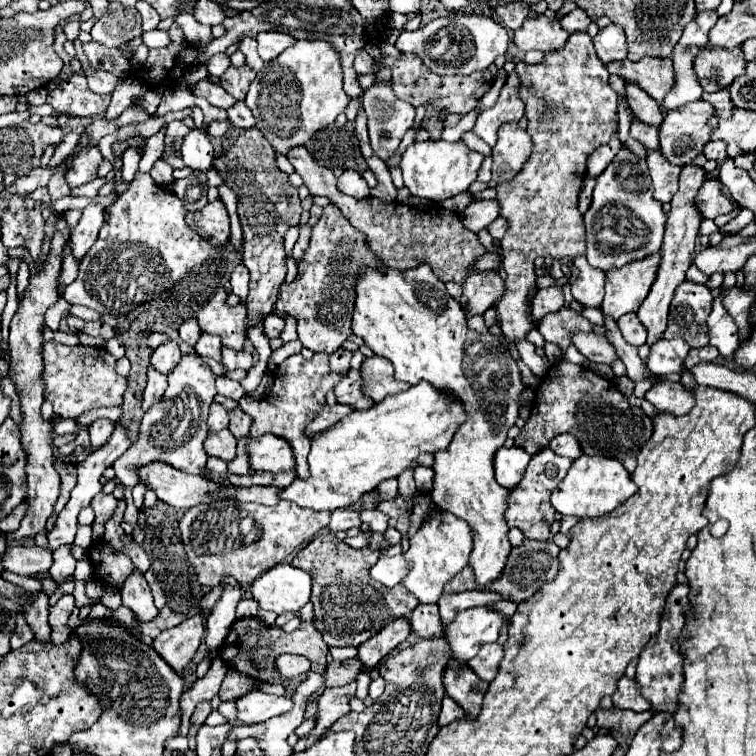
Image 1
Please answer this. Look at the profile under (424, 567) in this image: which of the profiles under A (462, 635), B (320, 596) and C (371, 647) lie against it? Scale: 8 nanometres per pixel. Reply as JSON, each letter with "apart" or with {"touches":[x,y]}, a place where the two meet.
{"A":"apart","B":{"touches":[410,592]},"C":"apart"}

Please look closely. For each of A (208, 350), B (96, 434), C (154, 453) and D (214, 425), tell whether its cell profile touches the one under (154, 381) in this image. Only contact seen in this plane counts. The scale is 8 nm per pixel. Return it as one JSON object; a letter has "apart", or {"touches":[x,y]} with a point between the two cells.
{"A":"apart","B":"apart","C":{"touches":[162,394]},"D":"apart"}

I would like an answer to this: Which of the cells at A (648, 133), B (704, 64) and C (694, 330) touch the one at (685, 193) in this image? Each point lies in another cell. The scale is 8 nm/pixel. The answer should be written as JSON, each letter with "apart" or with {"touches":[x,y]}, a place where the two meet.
{"A":"apart","B":"apart","C":{"touches":[669,307]}}

